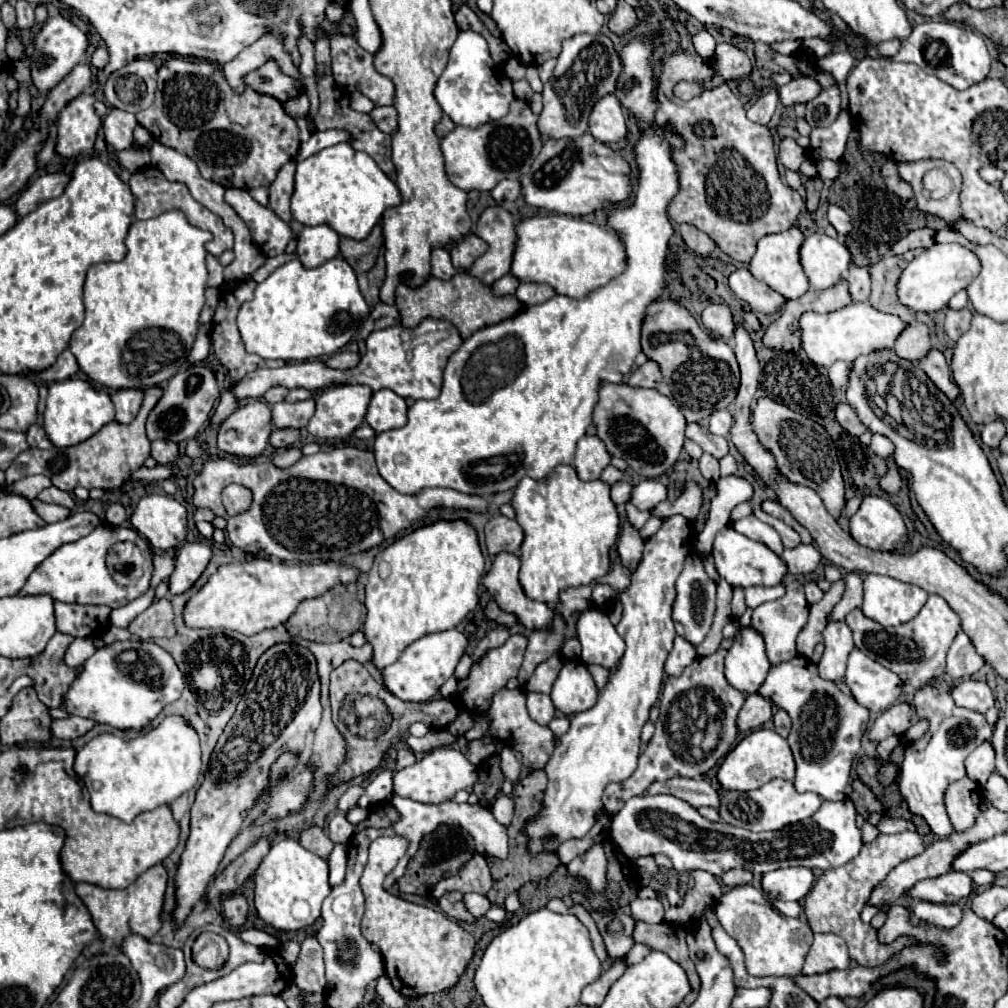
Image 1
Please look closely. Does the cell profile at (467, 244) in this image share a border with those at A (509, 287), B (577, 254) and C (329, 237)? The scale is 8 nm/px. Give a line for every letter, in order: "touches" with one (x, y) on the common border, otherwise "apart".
A: apart
B: apart
C: apart

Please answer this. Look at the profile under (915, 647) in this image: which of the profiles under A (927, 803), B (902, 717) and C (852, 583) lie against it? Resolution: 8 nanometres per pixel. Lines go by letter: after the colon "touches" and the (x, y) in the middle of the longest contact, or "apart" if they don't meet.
A: touches (922, 686)
B: apart
C: touches (850, 611)

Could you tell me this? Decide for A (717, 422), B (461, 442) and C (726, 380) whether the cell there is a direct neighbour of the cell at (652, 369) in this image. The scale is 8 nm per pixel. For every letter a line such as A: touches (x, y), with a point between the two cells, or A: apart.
A: apart
B: touches (629, 374)
C: touches (659, 369)

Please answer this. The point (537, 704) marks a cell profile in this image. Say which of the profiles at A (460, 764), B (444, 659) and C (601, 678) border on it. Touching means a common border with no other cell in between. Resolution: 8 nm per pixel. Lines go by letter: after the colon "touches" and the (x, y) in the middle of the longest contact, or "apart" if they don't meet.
A: apart
B: apart
C: apart

